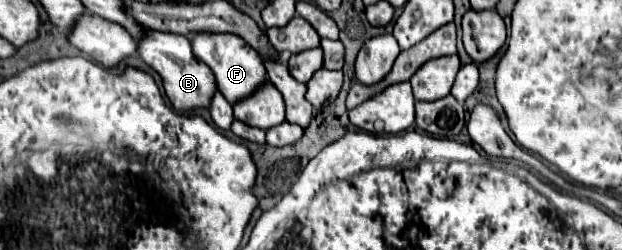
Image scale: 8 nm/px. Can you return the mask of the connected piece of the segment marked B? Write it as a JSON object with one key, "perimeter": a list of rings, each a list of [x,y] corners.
{"perimeter":[[[146,30],[146,36],[142,36],[136,44],[138,44],[140,58],[162,76],[166,96],[176,110],[188,112],[194,108],[208,108],[210,106],[210,96],[216,90],[214,74],[210,72],[210,68],[204,62],[200,62],[192,56],[190,42],[186,36],[158,32],[158,30]]]}

